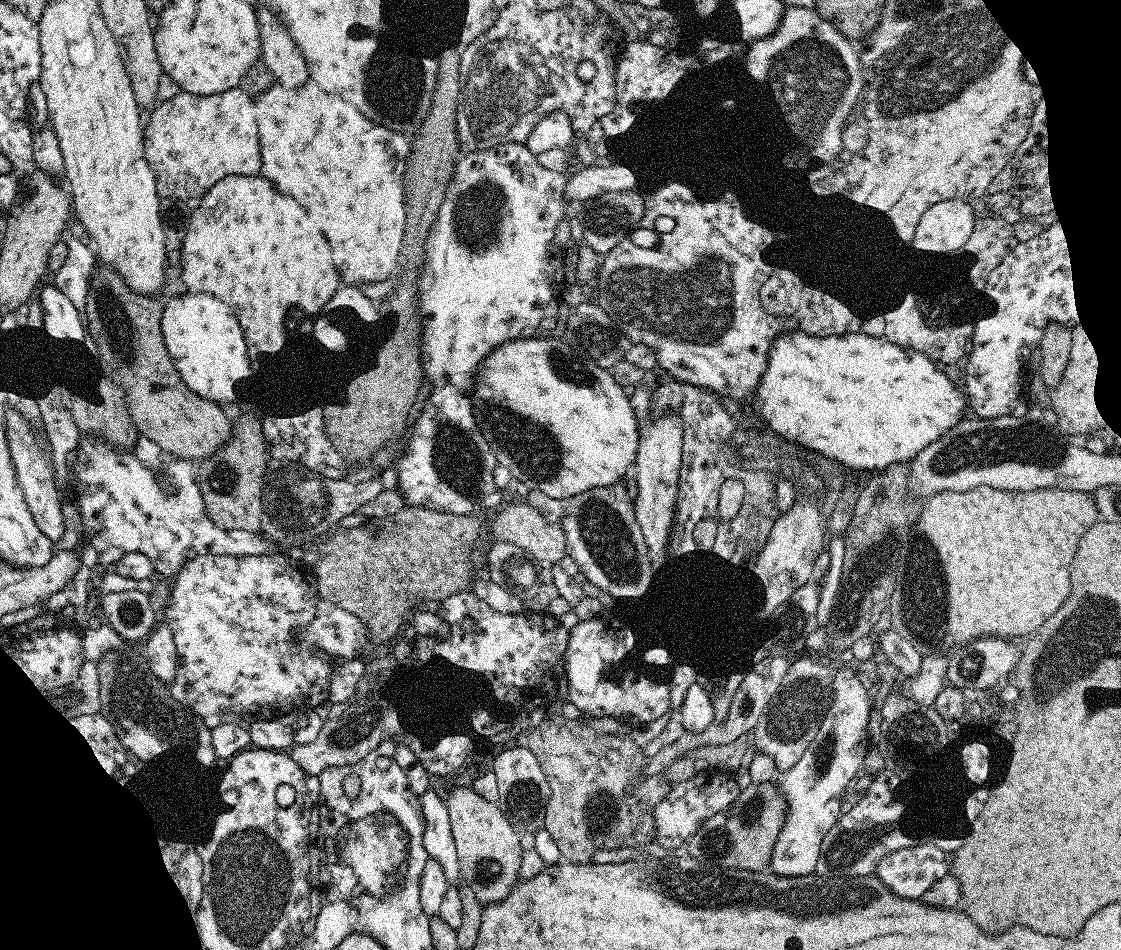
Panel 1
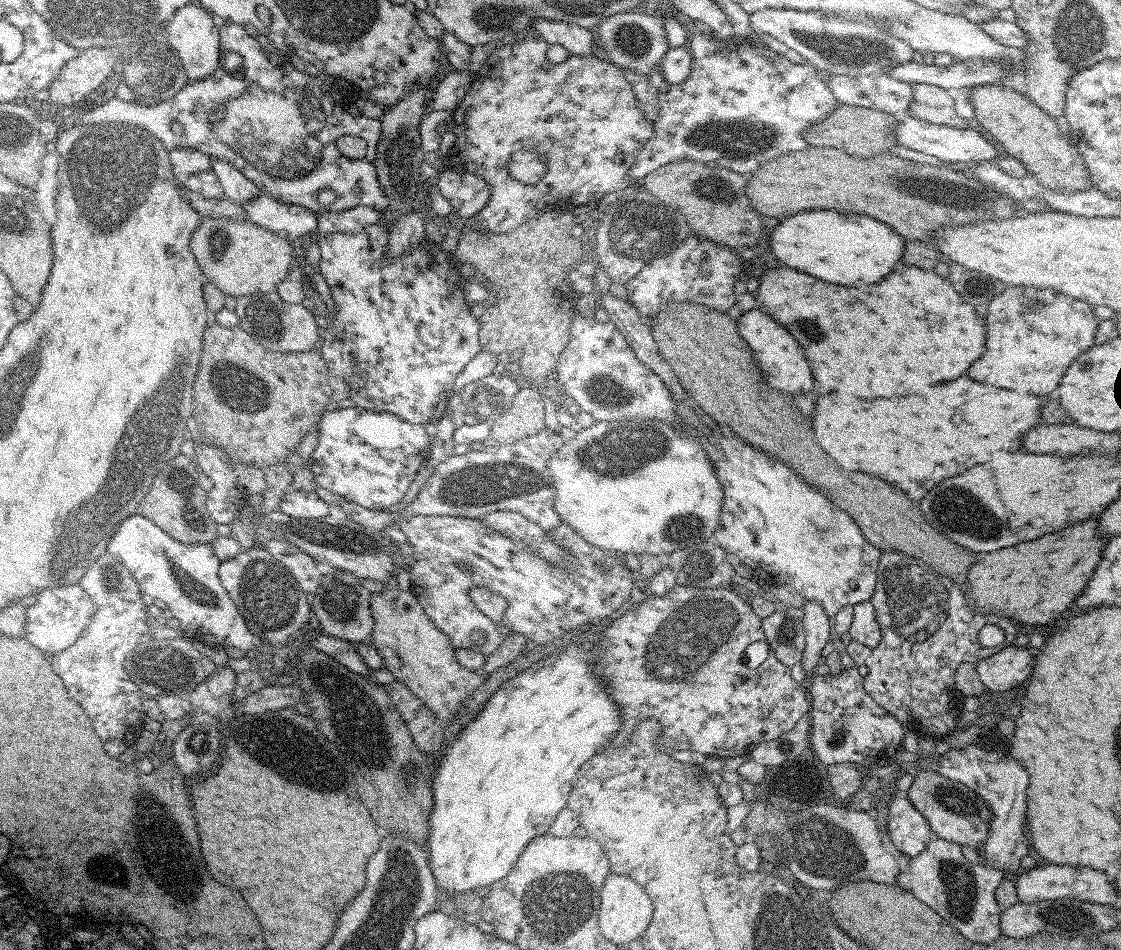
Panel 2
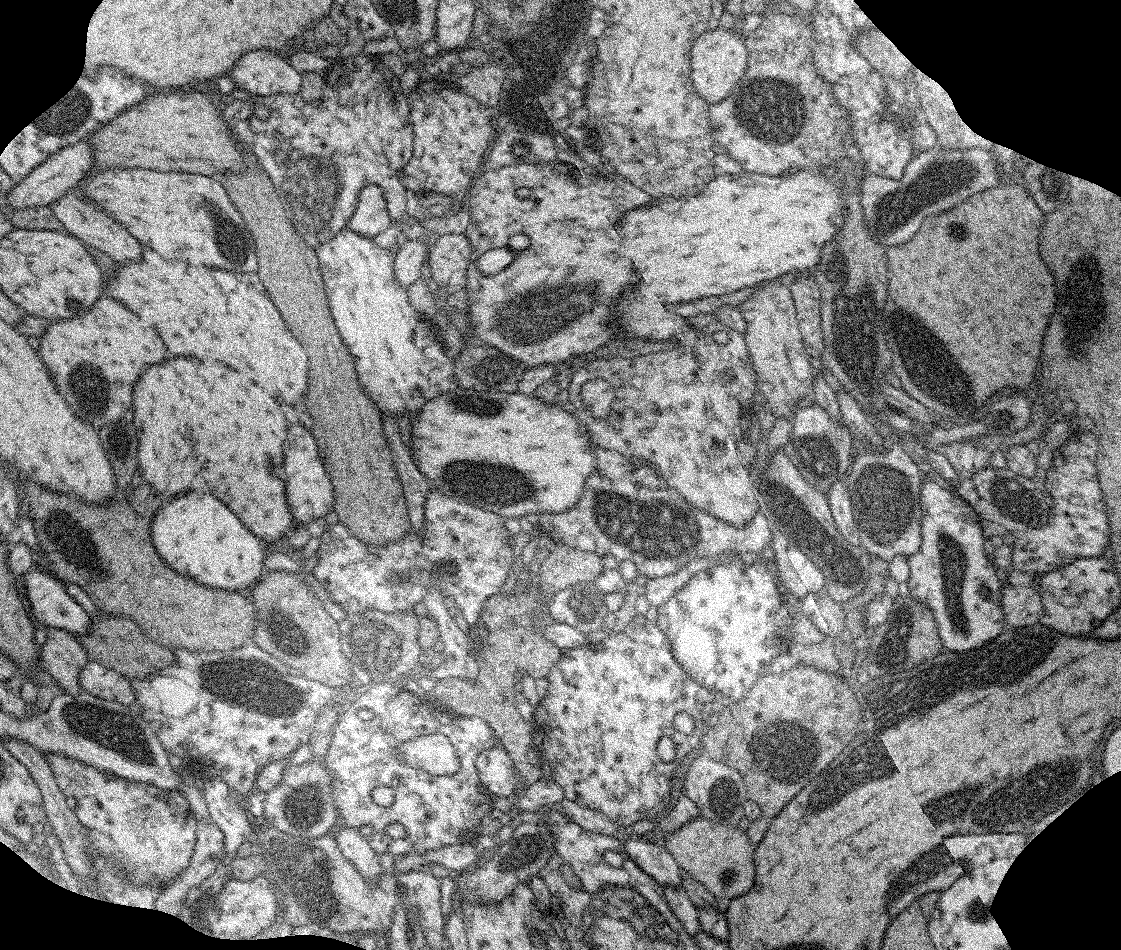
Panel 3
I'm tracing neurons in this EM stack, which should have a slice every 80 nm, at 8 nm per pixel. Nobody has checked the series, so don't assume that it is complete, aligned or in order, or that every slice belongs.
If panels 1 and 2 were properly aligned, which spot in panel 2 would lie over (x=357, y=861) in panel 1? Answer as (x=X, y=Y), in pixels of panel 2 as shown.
(x=282, y=107)

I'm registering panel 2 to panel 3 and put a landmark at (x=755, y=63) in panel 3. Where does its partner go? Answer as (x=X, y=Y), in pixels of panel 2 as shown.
(x=592, y=931)

